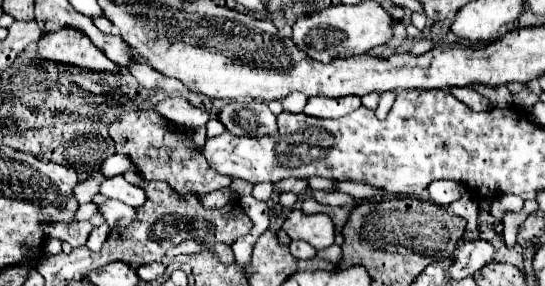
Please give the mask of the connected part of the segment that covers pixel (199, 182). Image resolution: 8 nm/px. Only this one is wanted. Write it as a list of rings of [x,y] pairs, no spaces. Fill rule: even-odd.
[[[154,110],[148,112],[124,112],[116,122],[110,124],[110,136],[116,142],[116,152],[130,156],[130,160],[136,164],[138,172],[146,180],[164,180],[168,182],[178,194],[206,194],[212,190],[220,190],[230,186],[232,178],[218,174],[210,168],[206,158],[202,158],[204,138],[207,137],[204,128],[188,130],[184,126],[170,126],[170,122],[156,114]],[[176,130],[188,130],[192,138],[178,136]]]

